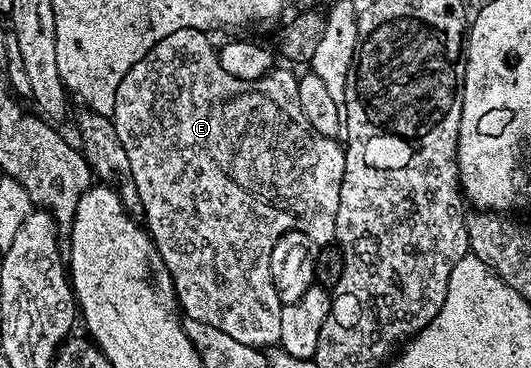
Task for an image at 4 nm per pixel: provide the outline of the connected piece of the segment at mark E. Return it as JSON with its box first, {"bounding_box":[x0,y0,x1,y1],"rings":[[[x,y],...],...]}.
{"bounding_box":[113,29,345,347],"rings":[[[202,29],[173,31],[173,35],[165,35],[165,39],[161,39],[161,43],[154,45],[140,61],[133,63],[133,67],[129,67],[129,71],[121,79],[121,87],[117,87],[113,114],[114,125],[117,138],[121,141],[125,154],[129,157],[133,181],[137,185],[140,202],[143,205],[142,216],[145,218],[145,228],[155,241],[155,246],[165,267],[169,267],[169,275],[175,284],[175,294],[179,296],[180,310],[192,321],[200,321],[209,327],[217,327],[217,331],[225,331],[233,339],[237,339],[237,343],[256,347],[268,347],[267,345],[275,347],[279,345],[281,311],[284,305],[277,299],[277,291],[273,287],[273,275],[271,274],[273,249],[269,249],[269,243],[273,242],[271,235],[267,235],[267,231],[263,229],[263,201],[273,199],[275,205],[289,209],[289,211],[297,211],[303,207],[303,219],[301,219],[301,211],[297,211],[297,215],[295,215],[297,229],[305,235],[309,235],[309,239],[313,239],[316,246],[332,244],[335,241],[341,183],[345,175],[345,149],[336,138],[321,135],[321,131],[317,131],[313,127],[313,123],[309,123],[309,119],[305,119],[305,111],[297,99],[299,77],[296,74],[293,75],[282,67],[276,67],[255,81],[237,79],[233,75],[229,75],[229,71],[225,71],[225,67],[221,67],[216,46],[214,44],[211,46],[211,41],[207,37],[210,36]]]}

